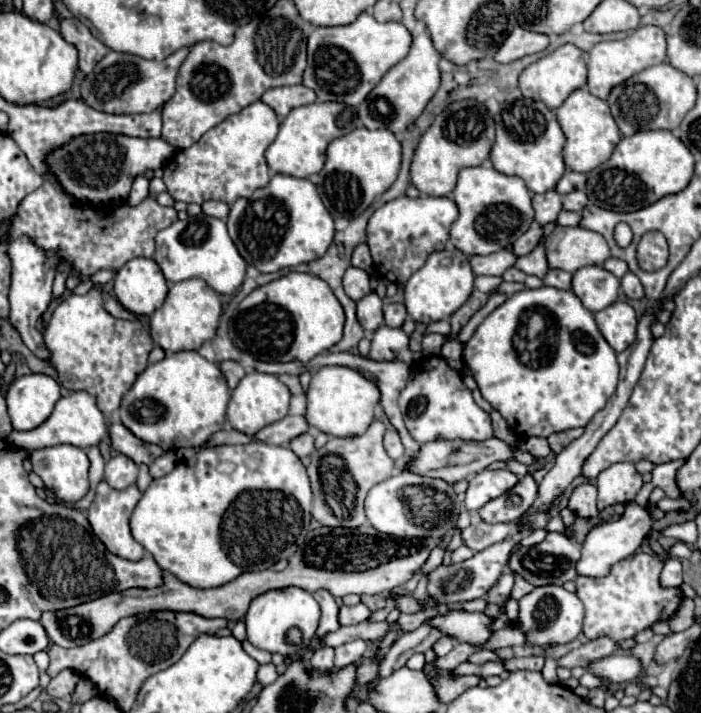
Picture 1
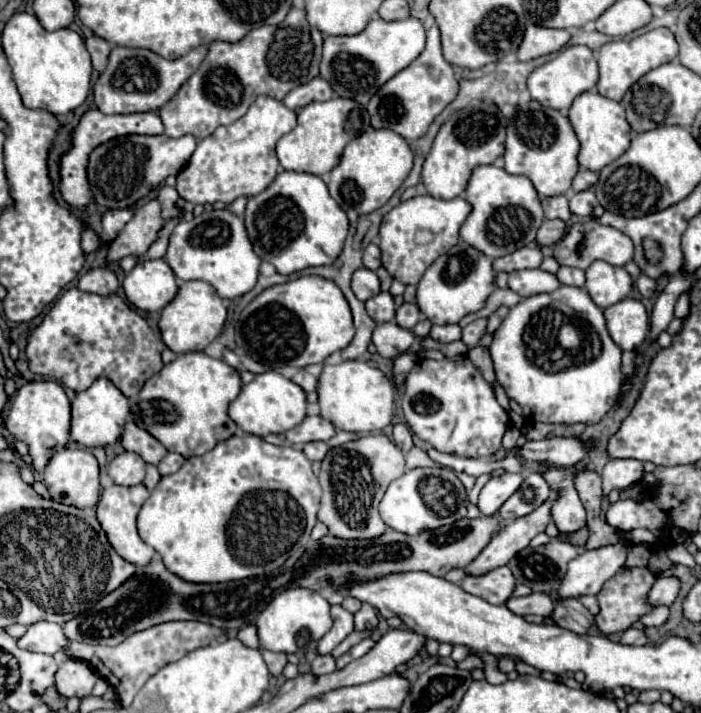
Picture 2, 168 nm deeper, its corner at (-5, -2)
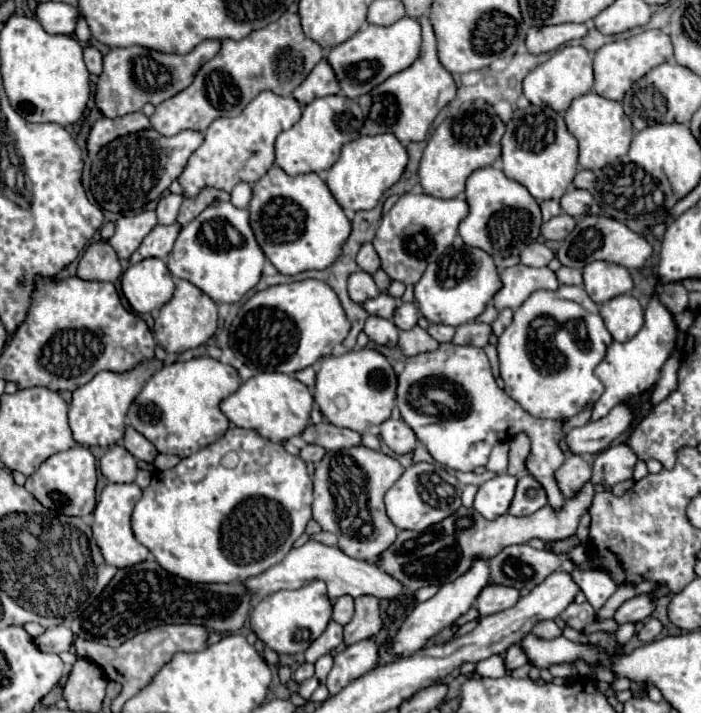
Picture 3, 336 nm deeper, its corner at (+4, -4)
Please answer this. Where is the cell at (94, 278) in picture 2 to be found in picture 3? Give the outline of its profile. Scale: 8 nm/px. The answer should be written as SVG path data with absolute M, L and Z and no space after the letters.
M96 241L92 243L80 263L78 263L78 277L80 279L92 279L92 281L116 281L122 273L122 265L118 261L118 255L110 247L108 241Z

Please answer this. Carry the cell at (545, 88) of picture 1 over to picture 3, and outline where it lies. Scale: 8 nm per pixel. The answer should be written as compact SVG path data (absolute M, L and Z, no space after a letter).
M566 45L558 49L546 63L538 65L524 79L524 95L532 105L550 107L554 111L566 111L570 103L592 89L594 73L592 73L592 55L580 45Z

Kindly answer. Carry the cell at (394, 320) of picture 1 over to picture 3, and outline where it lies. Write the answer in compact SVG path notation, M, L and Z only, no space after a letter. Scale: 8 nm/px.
M400 303L394 313L394 325L398 329L412 329L418 323L418 309L414 303Z

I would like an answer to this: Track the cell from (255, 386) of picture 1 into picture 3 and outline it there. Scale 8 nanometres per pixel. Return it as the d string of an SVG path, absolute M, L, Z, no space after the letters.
M266 371L250 377L240 385L236 393L226 397L220 405L222 413L242 429L254 429L264 439L282 443L290 437L300 435L310 423L310 411L314 407L314 397L310 389L292 375L278 371Z

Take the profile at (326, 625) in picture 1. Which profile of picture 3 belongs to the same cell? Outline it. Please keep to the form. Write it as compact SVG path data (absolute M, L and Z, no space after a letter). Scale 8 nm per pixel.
M330 621L328 629L306 649L306 661L316 663L322 655L338 649L342 645L342 625L336 621Z

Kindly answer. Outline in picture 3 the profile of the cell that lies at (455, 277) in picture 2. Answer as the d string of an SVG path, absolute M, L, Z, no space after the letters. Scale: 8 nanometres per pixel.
M456 245L450 247L440 261L428 265L422 279L416 283L414 297L418 301L420 313L430 323L444 323L458 327L474 321L494 299L494 293L498 293L500 287L502 287L500 275L496 271L492 257L486 251L476 247Z

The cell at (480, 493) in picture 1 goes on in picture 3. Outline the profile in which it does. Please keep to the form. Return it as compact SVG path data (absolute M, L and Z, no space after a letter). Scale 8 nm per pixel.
M496 475L484 485L480 485L474 499L474 509L486 519L504 515L510 507L510 501L514 499L516 481L518 479L512 475Z

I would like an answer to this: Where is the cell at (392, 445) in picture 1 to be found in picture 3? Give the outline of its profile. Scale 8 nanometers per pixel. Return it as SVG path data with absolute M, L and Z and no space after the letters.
M388 419L380 425L382 441L398 455L412 453L416 449L416 433L402 419Z

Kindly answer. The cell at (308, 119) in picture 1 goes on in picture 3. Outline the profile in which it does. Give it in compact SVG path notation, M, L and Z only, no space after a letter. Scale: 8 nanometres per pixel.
M344 95L314 99L304 107L302 119L278 135L276 165L282 167L288 175L326 171L338 161L342 145L360 137L362 125L364 125L364 115L356 101L350 101Z

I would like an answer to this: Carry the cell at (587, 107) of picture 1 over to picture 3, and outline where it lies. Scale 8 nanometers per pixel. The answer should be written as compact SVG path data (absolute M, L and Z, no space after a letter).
M590 91L572 101L568 111L564 113L564 119L566 119L568 131L580 143L580 157L578 157L580 167L598 171L604 165L608 165L610 161L628 153L628 147L630 147L630 141L634 135L634 127L630 125L630 117L626 117L622 103L604 99L598 93Z

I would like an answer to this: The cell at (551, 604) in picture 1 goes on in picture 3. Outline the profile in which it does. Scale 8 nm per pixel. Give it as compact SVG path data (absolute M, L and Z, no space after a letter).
M586 601L582 605L578 603L570 603L562 615L560 615L572 629L578 629L578 631L584 631L586 625L592 625L596 621L596 611L592 609L592 605Z

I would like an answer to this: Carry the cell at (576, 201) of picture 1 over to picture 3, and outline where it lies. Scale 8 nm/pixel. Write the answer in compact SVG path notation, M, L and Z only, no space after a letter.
M568 189L560 201L562 205L562 211L572 215L572 217L584 217L590 209L590 205L594 203L594 197L590 191L584 191L584 189Z

